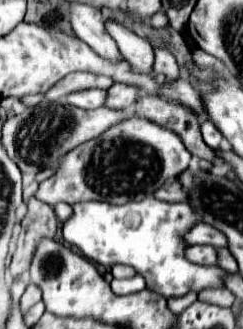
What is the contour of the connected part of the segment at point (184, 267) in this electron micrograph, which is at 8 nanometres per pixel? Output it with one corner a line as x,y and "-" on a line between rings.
146,197
142,201
130,201
124,205
110,205
106,201
82,201
72,205
74,213
68,221
64,221
64,239
70,245
76,245
86,259
92,259
94,263
100,265
114,265
114,263
124,263
134,267
144,279
150,291
156,291
164,297
180,297
186,295
188,291
200,291
204,287
220,287
222,285
222,275
224,271
220,267
204,267
204,265
194,265
184,259
184,249
188,247
182,241
182,235
198,221
198,215
188,203
166,203
158,201
154,197

